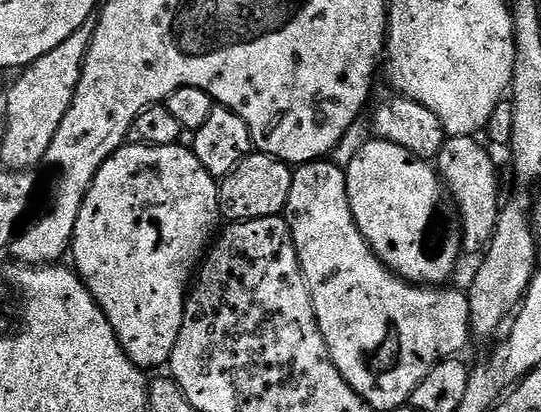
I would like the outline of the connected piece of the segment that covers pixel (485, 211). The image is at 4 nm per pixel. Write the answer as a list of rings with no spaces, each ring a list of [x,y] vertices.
[[[448,137],[440,149],[438,172],[458,210],[463,252],[483,254],[492,239],[502,208],[495,159],[476,137]]]

